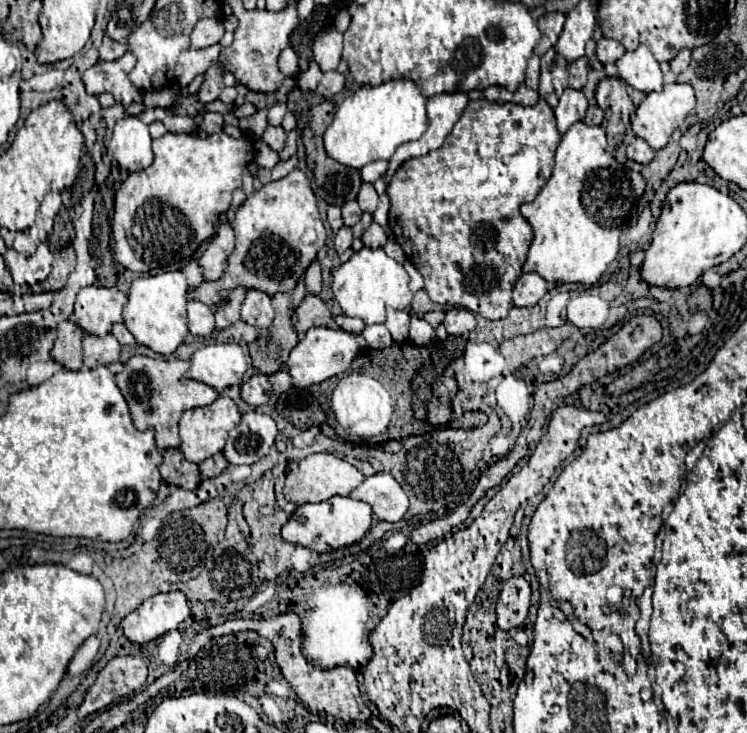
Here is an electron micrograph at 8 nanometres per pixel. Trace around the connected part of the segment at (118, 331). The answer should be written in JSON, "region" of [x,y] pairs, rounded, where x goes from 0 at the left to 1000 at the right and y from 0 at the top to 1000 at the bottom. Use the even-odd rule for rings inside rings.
{"region":[[[157,441],[157,443],[151,443],[151,449],[149,449],[149,454],[151,454],[151,460],[162,468],[162,471],[178,471],[181,468],[181,460],[170,452],[170,446],[165,443],[165,441]]]}

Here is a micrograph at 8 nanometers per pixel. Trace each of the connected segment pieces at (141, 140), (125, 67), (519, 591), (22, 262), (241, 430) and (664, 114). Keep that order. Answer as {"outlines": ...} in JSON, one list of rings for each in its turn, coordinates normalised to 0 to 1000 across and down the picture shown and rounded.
{"outlines":[[[[165,160],[151,176],[151,209],[165,233],[186,233],[205,222],[199,173],[186,160]]],[[[170,70],[159,83],[133,83],[111,100],[111,113],[119,130],[135,130],[146,124],[157,141],[189,141],[191,127],[173,111],[173,97],[181,91],[181,78]]],[[[684,787],[668,812],[665,820],[665,853],[673,861],[695,855],[711,828],[711,798],[703,793],[703,787]]],[[[63,330],[52,332],[47,348],[40,351],[32,351],[19,340],[9,340],[4,351],[19,385],[40,390],[63,381],[71,355]]],[[[328,563],[323,577],[307,588],[299,621],[309,634],[339,634],[360,618],[368,596],[371,580],[360,566]]],[[[893,113],[888,119],[888,124],[882,127],[869,127],[863,132],[863,138],[853,146],[853,154],[850,154],[850,165],[847,165],[847,181],[858,190],[863,190],[871,203],[882,206],[888,203],[901,179],[917,165],[917,160],[922,157],[922,151],[930,146],[930,127],[928,127],[928,119],[925,116],[909,116],[909,113]]]]}

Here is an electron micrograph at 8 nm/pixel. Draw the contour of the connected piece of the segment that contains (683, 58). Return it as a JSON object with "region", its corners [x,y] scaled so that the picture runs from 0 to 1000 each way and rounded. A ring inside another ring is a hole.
{"region":[[[922,67],[909,70],[909,72],[904,75],[904,80],[898,80],[898,83],[896,83],[898,97],[901,97],[904,102],[909,102],[912,97],[917,97],[917,94],[922,91],[922,83],[925,83],[925,70],[922,70]]]}

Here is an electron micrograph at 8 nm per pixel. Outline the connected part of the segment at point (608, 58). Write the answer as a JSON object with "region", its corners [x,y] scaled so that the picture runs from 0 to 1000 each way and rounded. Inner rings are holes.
{"region":[[[805,50],[799,56],[799,80],[810,89],[810,86],[823,86],[829,78],[837,75],[837,64],[829,56]]]}

